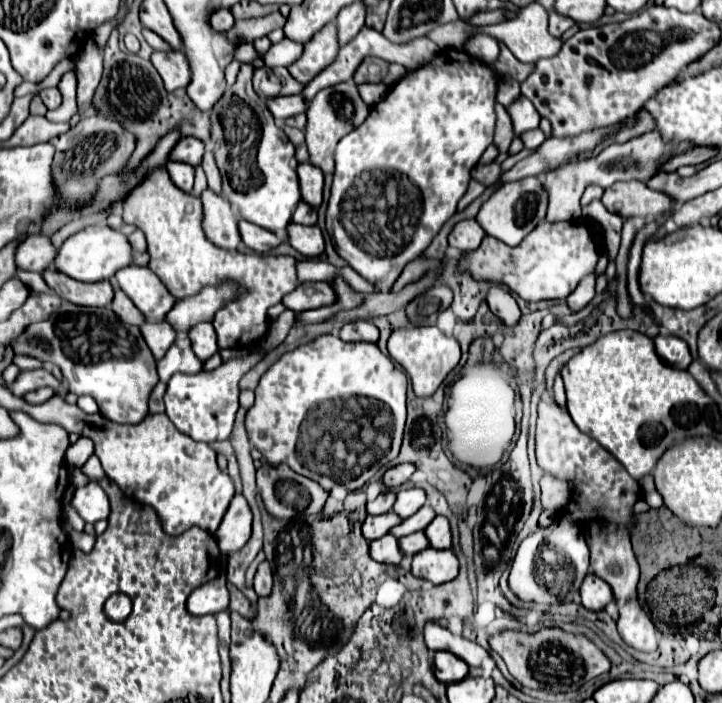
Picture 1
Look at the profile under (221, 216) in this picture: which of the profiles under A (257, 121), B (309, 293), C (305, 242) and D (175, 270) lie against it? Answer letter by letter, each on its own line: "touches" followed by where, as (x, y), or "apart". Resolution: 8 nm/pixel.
A: touches (231, 205)
B: apart
C: apart
D: touches (206, 234)

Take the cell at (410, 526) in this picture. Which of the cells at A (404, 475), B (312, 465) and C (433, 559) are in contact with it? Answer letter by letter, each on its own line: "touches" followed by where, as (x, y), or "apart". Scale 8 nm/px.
A: apart
B: apart
C: apart

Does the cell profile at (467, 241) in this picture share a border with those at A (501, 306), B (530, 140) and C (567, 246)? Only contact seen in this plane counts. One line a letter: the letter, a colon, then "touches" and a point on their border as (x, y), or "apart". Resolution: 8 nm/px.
A: apart
B: apart
C: touches (475, 248)

